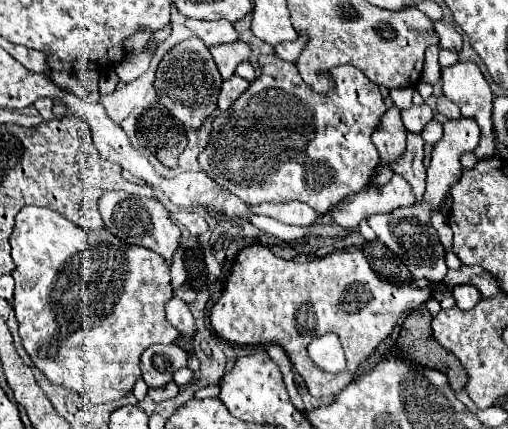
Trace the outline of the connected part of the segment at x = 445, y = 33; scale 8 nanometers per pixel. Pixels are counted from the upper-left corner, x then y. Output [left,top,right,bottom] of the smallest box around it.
[432,21,462,53]

